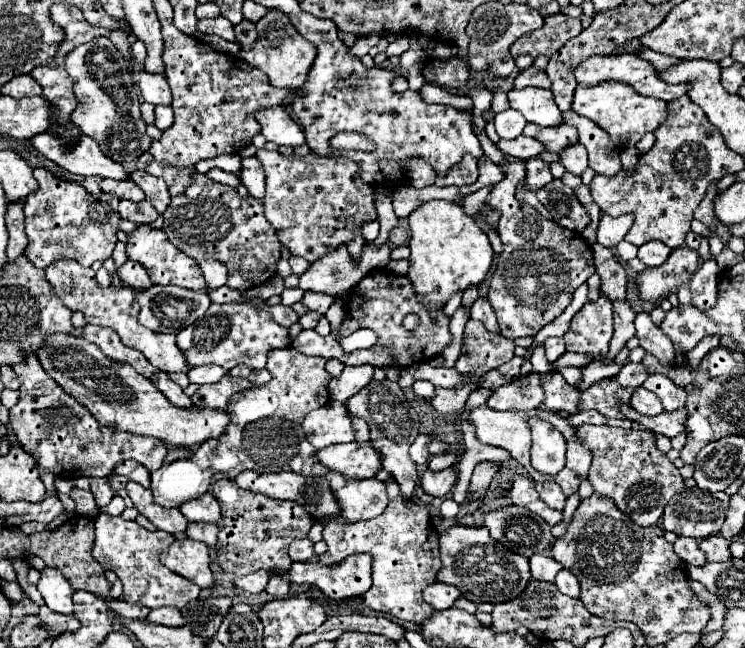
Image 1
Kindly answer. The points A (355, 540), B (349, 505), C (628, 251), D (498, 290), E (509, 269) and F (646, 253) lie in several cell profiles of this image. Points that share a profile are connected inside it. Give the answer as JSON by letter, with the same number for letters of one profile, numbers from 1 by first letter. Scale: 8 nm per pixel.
{"A":1,"B":2,"C":3,"D":4,"E":4,"F":5}

